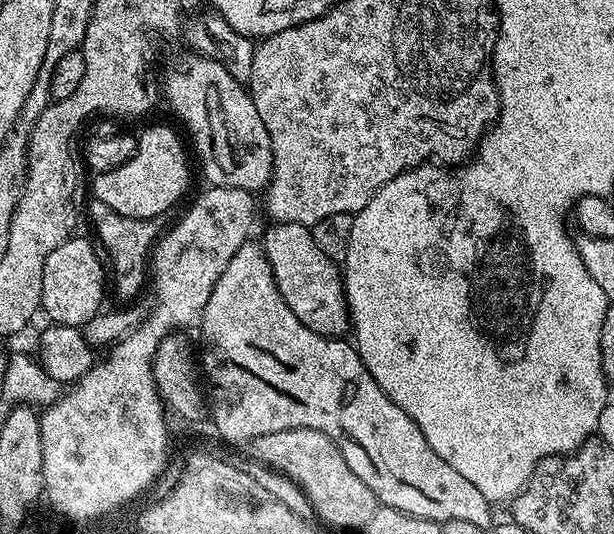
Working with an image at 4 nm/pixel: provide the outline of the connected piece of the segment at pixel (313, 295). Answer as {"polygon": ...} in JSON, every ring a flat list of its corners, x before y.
{"polygon":[[273,222,271,226,262,238,262,246,266,261,270,261,278,293,282,293,282,301,290,305,290,313,294,313,306,329,314,329,314,333,325,337,347,336,350,331,348,298,337,260,326,257,326,253,314,245,311,230,302,224]]}

